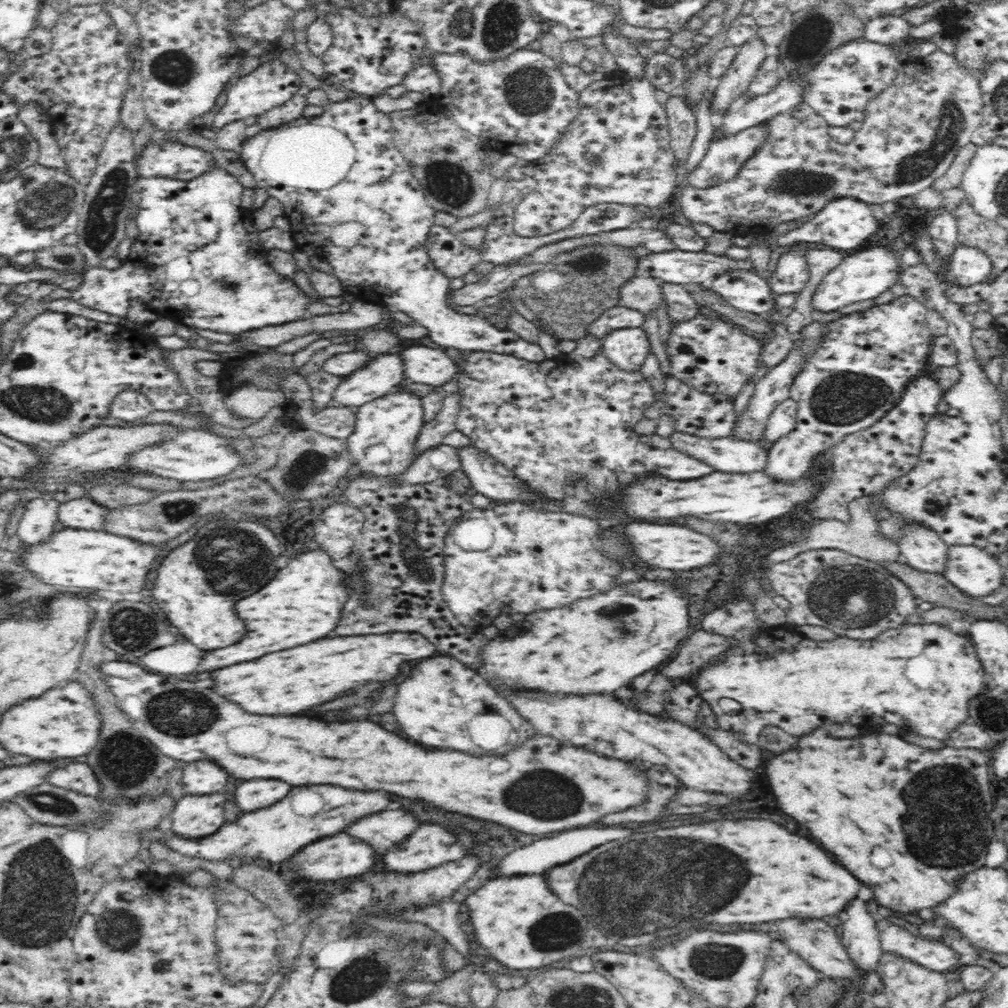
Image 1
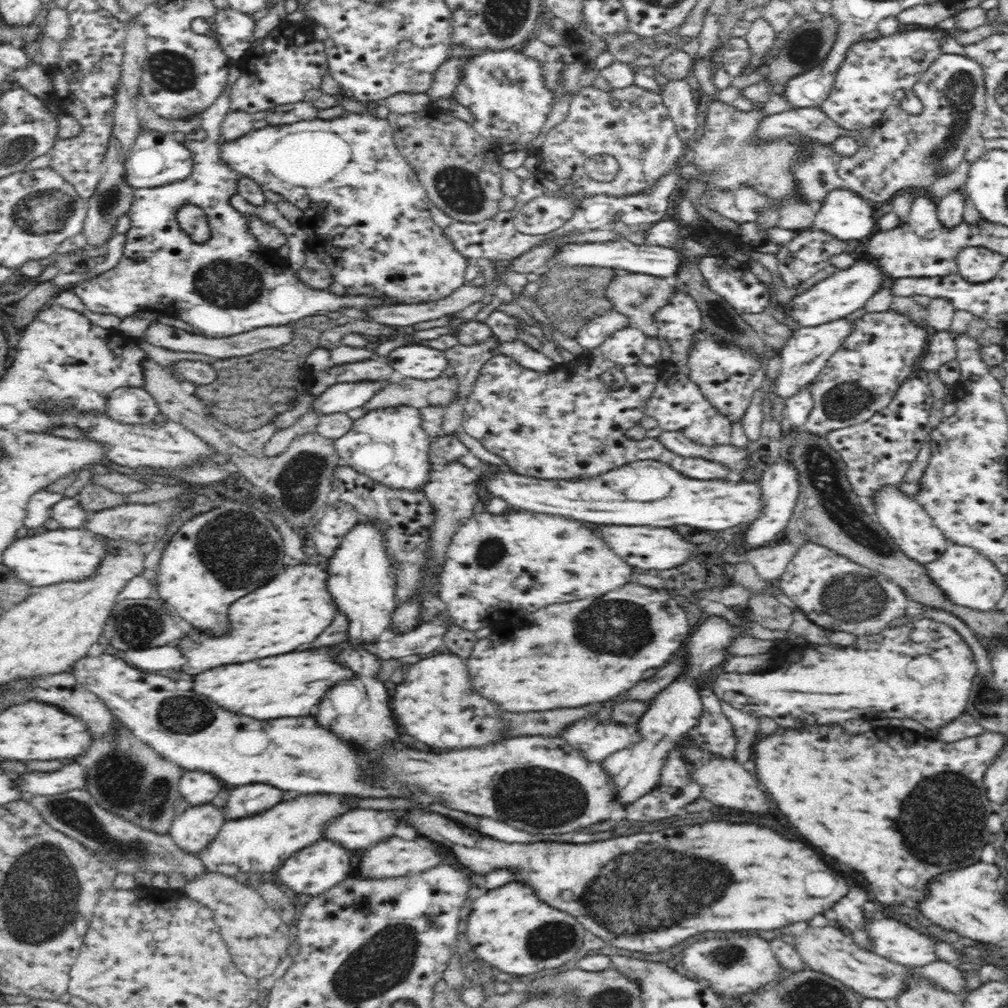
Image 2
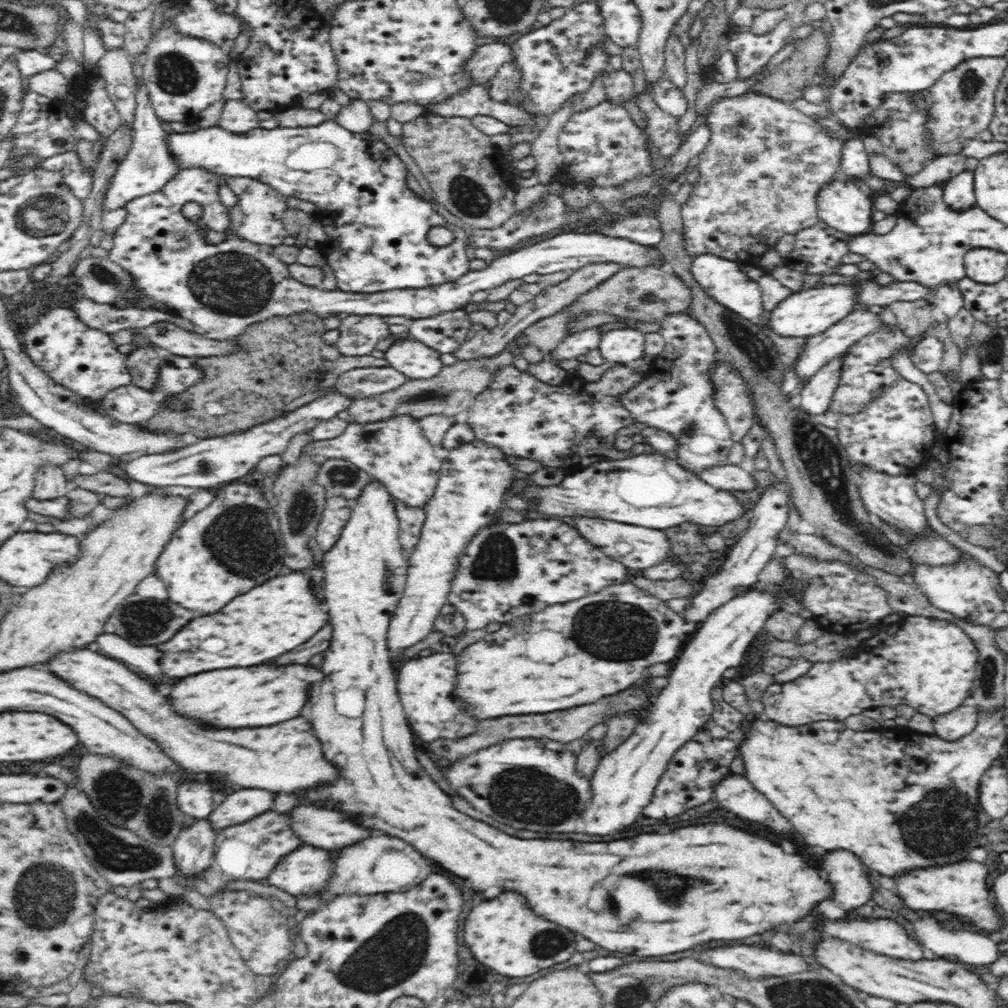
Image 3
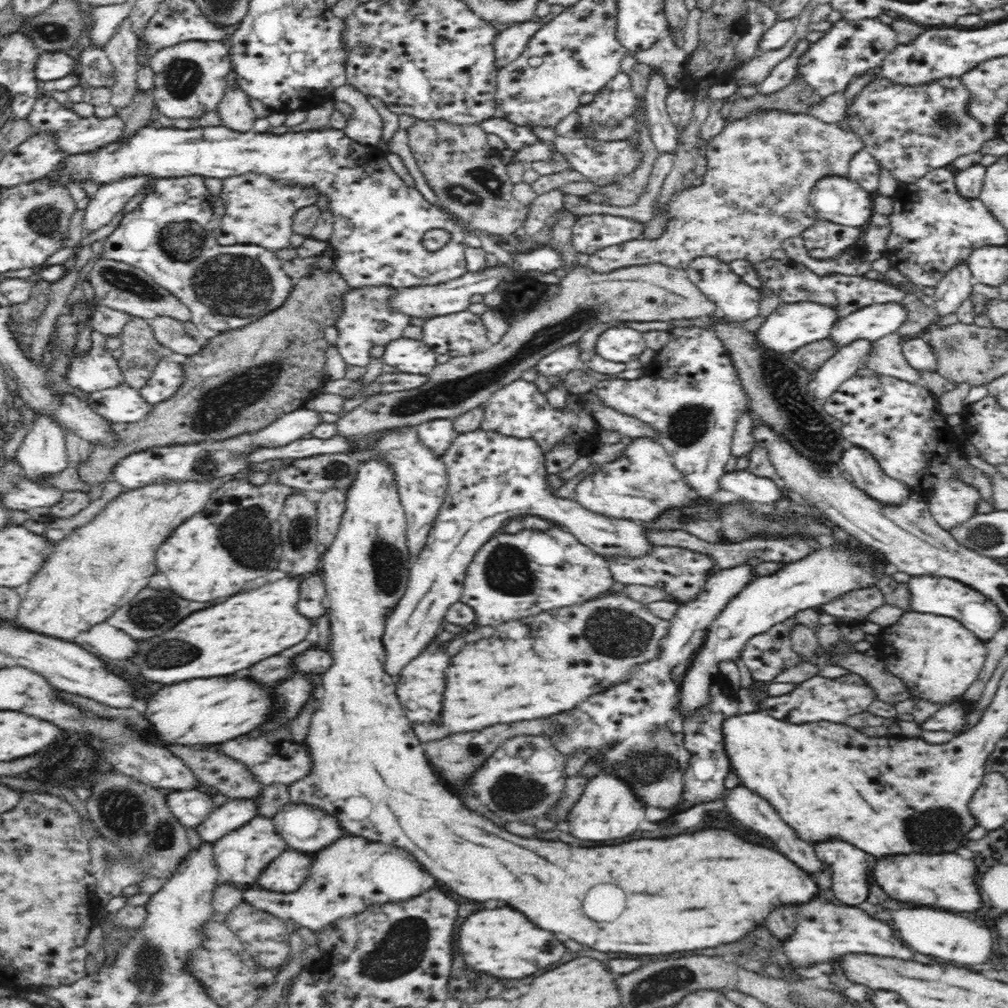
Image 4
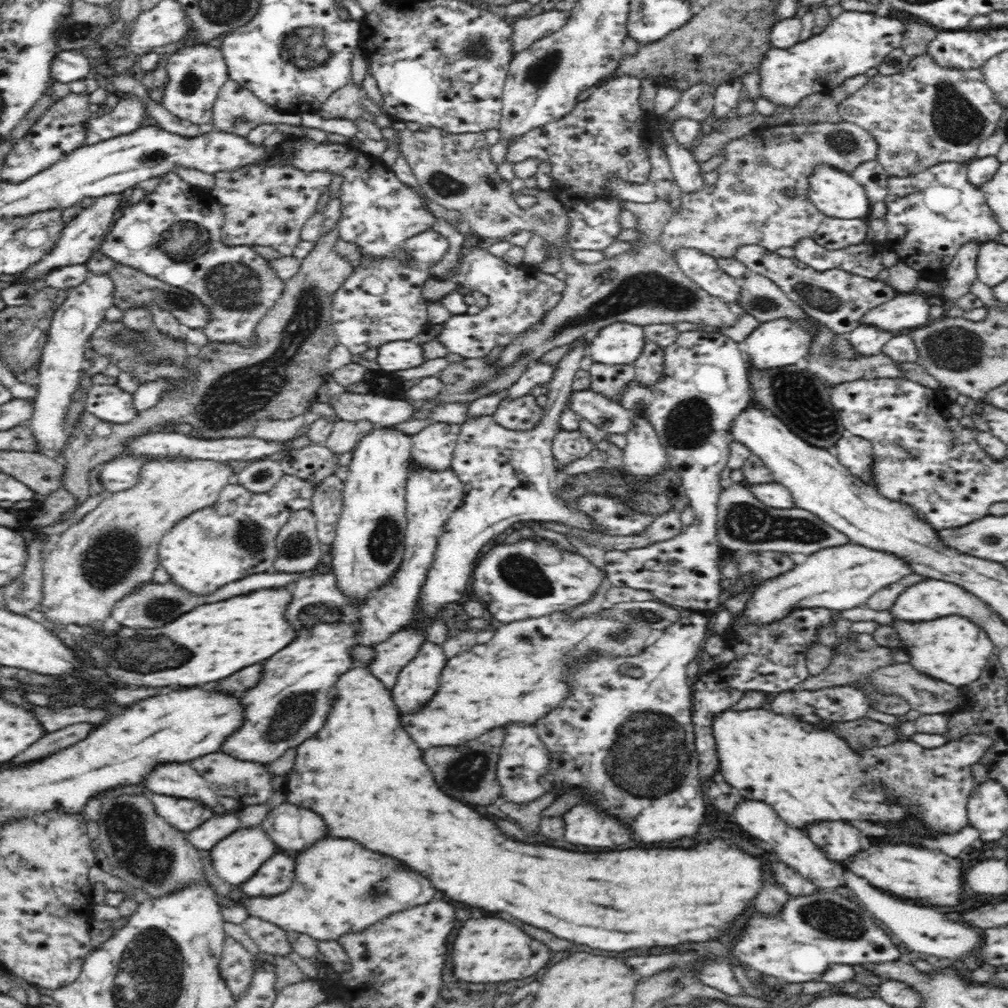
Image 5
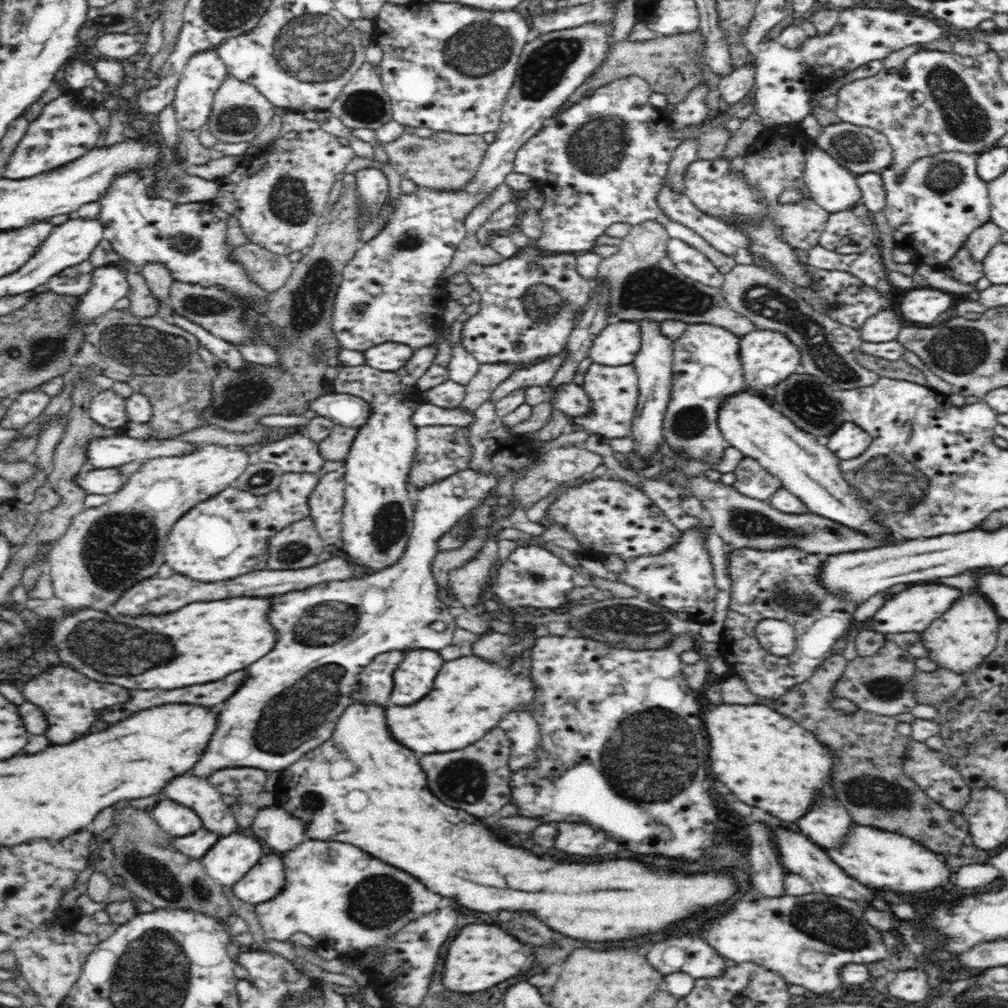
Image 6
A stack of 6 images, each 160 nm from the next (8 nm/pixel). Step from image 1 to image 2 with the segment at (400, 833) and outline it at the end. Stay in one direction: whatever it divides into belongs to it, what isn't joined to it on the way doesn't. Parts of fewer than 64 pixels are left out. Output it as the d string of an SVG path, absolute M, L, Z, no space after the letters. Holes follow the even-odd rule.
M352 810L326 826L324 836L344 848L370 848L394 836L398 818L386 810Z

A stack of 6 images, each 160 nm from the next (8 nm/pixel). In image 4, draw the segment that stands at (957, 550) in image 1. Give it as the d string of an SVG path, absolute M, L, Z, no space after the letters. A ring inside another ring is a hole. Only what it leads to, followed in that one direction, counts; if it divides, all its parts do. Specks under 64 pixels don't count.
M939 576L907 577L906 584L910 592L910 610L919 613L930 613L941 617L956 618L962 622L968 630L971 630L978 638L985 642L999 633L1003 628L1000 609L990 600L982 598L978 590L972 590L970 586L964 586L958 580Z

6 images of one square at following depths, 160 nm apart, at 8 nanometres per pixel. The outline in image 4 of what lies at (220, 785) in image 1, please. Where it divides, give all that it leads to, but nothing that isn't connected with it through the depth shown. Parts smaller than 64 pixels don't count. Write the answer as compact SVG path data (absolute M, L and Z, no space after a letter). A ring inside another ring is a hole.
M196 789L169 791L166 796L168 810L188 829L194 829L214 812L210 796Z

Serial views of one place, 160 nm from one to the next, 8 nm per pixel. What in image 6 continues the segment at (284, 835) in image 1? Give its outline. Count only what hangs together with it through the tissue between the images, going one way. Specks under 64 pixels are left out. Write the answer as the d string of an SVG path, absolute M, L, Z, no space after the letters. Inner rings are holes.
M249 832L217 840L201 859L206 872L222 886L236 884L264 856L264 844Z

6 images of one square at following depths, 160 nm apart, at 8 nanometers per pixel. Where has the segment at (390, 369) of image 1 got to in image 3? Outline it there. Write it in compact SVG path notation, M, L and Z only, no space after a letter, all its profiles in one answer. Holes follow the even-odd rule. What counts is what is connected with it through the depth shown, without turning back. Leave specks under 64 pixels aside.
M332 391L312 400L286 414L277 415L272 419L249 429L224 436L200 439L199 442L165 454L140 456L136 460L127 460L123 466L130 480L148 486L190 486L190 488L212 488L224 482L232 482L255 470L258 462L266 456L282 454L288 448L290 438L294 434L312 430L320 421L336 417L338 412L347 410L354 400L338 391Z

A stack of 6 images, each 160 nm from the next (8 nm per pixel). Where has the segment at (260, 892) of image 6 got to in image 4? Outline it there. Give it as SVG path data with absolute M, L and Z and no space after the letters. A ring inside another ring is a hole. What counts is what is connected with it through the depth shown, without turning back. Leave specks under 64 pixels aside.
M286 850L266 866L254 886L279 893L294 892L302 882L306 882L310 868L312 858L308 854Z

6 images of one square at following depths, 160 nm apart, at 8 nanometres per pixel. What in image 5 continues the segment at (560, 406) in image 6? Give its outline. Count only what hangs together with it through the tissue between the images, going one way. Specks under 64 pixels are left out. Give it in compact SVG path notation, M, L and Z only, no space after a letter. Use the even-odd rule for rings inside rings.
M592 389L573 391L568 408L609 434L627 434L632 426L632 411Z

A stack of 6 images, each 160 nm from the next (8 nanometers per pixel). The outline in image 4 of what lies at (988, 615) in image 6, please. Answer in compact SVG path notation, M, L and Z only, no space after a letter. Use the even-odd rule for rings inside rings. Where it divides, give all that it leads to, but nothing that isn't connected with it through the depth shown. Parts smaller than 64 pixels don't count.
M914 610L905 612L898 622L883 627L878 634L878 643L874 644L874 647L878 648L880 657L885 659L887 671L907 684L913 698L944 705L962 701L966 689L981 673L988 651L984 640L978 638L971 630L966 630L966 627L956 622L954 618L919 613Z

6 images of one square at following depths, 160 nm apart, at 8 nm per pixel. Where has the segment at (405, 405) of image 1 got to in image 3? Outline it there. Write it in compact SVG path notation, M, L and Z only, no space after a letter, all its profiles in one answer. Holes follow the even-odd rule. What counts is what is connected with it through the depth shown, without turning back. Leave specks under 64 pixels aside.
M398 415L378 422L350 422L336 438L312 441L302 449L305 456L346 460L382 483L394 499L413 508L424 507L438 486L442 464L440 451L424 436L419 419Z

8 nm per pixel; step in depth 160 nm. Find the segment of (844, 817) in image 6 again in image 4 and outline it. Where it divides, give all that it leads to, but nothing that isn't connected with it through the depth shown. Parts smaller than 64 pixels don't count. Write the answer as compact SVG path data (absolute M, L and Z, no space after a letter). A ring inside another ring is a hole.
M836 840L814 844L816 854L832 872L832 892L840 902L858 906L870 894L868 890L868 860L856 846Z

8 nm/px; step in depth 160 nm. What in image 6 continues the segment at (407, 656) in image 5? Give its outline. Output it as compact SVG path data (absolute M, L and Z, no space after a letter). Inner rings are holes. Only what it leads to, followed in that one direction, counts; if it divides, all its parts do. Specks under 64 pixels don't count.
M393 650L379 654L373 658L373 661L361 669L358 678L359 687L362 686L362 692L353 692L351 701L358 702L376 702L380 706L384 706L388 702L388 696L392 692L392 674L398 668L398 664L404 660L404 651Z

